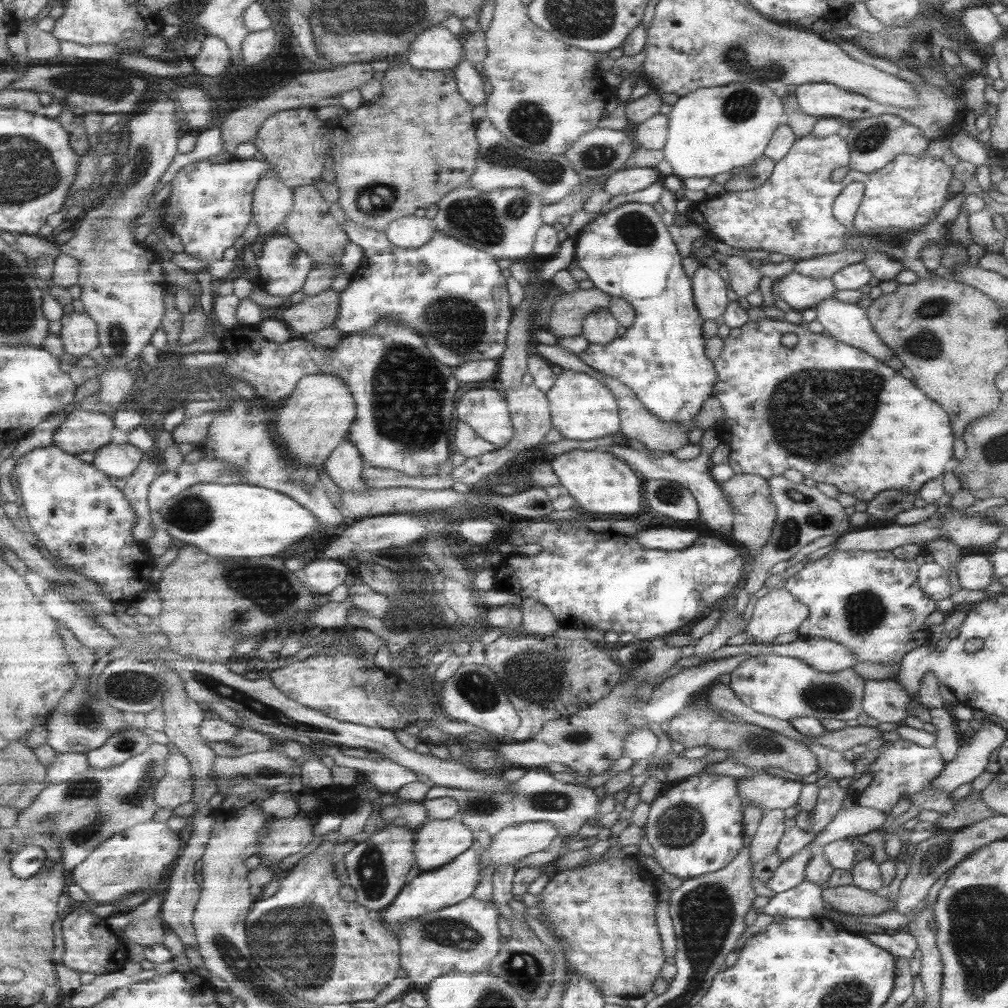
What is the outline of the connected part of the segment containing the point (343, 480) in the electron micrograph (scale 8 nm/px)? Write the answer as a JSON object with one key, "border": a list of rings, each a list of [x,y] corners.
{"border":[[[346,441],[342,443],[325,465],[334,482],[347,491],[367,491],[369,486],[364,480],[363,472],[367,462],[356,443]]]}

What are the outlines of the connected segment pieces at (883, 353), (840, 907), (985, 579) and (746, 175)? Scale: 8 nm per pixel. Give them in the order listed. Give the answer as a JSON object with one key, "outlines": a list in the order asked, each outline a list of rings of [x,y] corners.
{"outlines":[[[[837,295],[818,301],[813,309],[816,310],[816,322],[834,339],[855,346],[880,362],[896,362],[893,352],[872,329],[867,309],[857,303],[841,301]]],[[[854,885],[824,887],[823,900],[832,908],[849,915],[878,916],[884,912],[895,910],[895,902],[889,899],[889,893],[880,896]]],[[[983,554],[964,556],[955,566],[960,588],[984,591],[995,581],[992,562]]],[[[762,155],[744,167],[746,167],[744,171],[734,174],[732,178],[723,185],[727,192],[741,192],[756,189],[756,187],[768,181],[775,167],[775,162],[767,156]]]]}

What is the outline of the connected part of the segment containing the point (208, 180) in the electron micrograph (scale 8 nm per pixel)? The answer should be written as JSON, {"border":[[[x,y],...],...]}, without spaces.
{"border":[[[257,159],[231,160],[226,164],[213,164],[202,160],[185,166],[173,179],[172,192],[165,204],[167,212],[164,227],[180,236],[185,252],[209,265],[224,258],[224,252],[236,246],[240,236],[248,230],[250,222],[255,220],[255,193],[258,183],[269,172],[275,172],[275,166],[268,161]]]}

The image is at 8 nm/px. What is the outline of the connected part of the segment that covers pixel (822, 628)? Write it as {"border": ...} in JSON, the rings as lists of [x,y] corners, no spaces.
{"border":[[[832,550],[828,552],[824,558],[816,560],[816,562],[808,563],[798,574],[787,576],[785,588],[788,593],[792,594],[802,605],[808,608],[809,614],[806,620],[798,627],[800,637],[812,637],[817,639],[826,639],[832,642],[840,643],[847,650],[856,656],[856,661],[874,663],[876,665],[900,665],[902,658],[911,650],[918,648],[924,644],[931,645],[930,628],[926,625],[926,618],[937,610],[937,602],[932,601],[917,583],[917,574],[919,565],[915,561],[898,559],[893,556],[891,551],[864,552],[864,550]]]}

